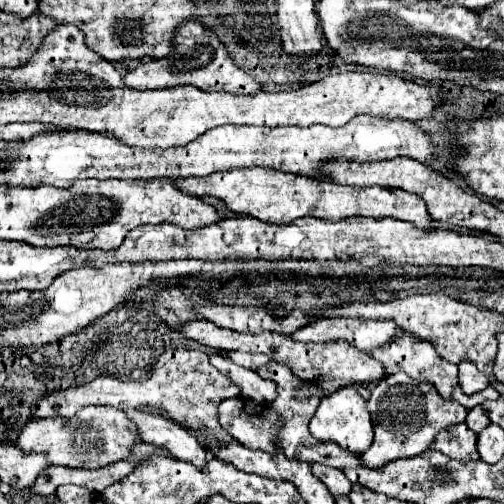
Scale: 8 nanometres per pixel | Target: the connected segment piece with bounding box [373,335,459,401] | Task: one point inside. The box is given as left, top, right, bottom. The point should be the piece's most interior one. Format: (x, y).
(418, 359)

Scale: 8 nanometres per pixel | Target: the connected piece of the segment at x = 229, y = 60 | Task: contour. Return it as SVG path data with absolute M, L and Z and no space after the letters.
M185 23L185 27L177 29L177 35L183 37L183 45L163 59L153 59L149 63L139 65L135 71L125 75L125 85L145 91L145 89L167 89L177 85L195 85L203 91L229 91L233 95L255 95L263 91L263 85L255 81L253 75L241 69L241 65L227 53L227 47L217 39L215 33L203 29L199 23Z

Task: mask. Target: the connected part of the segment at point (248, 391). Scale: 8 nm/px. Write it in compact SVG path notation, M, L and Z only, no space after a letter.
M211 355L211 365L219 369L223 375L227 375L237 387L241 387L241 393L245 399L251 399L255 403L273 403L277 397L277 385L273 381L261 379L255 371L249 371L245 367L233 365L227 357L223 355Z

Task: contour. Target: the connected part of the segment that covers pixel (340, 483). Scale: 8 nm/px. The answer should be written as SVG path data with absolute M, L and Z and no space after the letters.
M311 465L311 469L313 469L313 475L327 485L329 493L335 499L349 495L351 483L349 483L349 479L345 479L343 471L335 469L335 467L325 467L325 465Z

